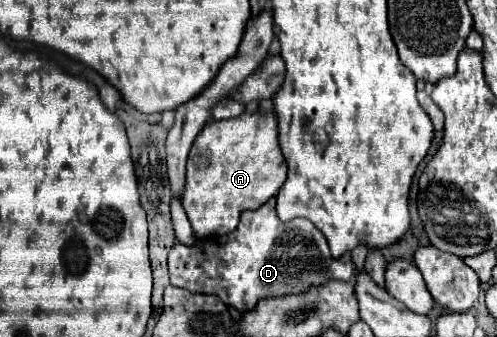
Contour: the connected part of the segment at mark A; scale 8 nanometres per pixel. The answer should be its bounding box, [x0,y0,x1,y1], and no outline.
[182,113,288,237]

